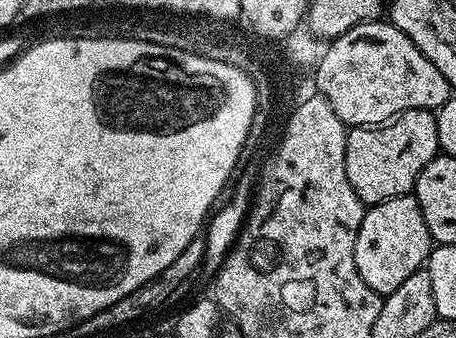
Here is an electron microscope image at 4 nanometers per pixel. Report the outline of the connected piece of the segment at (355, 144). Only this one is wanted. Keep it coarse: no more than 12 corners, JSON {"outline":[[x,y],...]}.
{"outline":[[404,110],[346,134],[366,206],[414,191],[439,155],[436,115]]}

